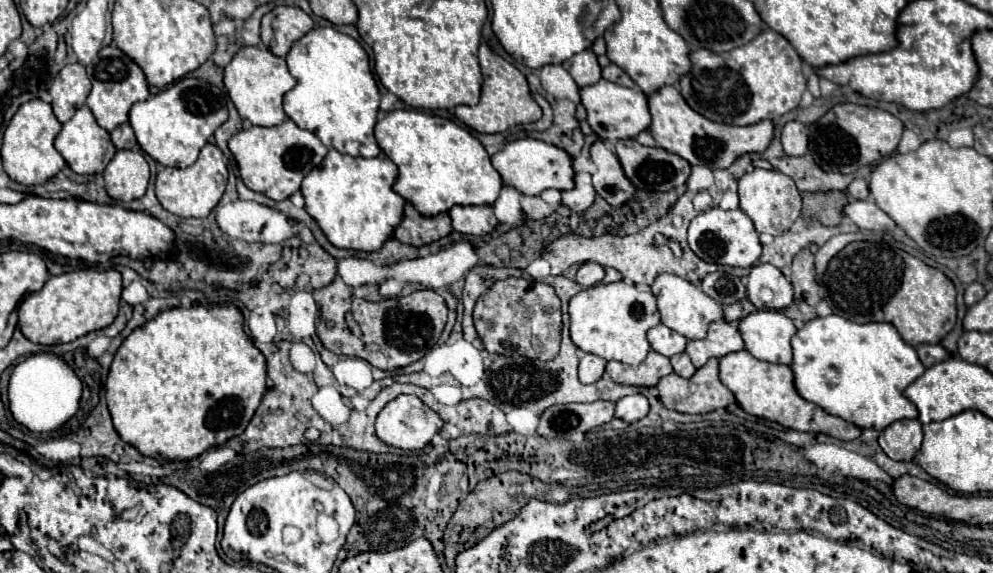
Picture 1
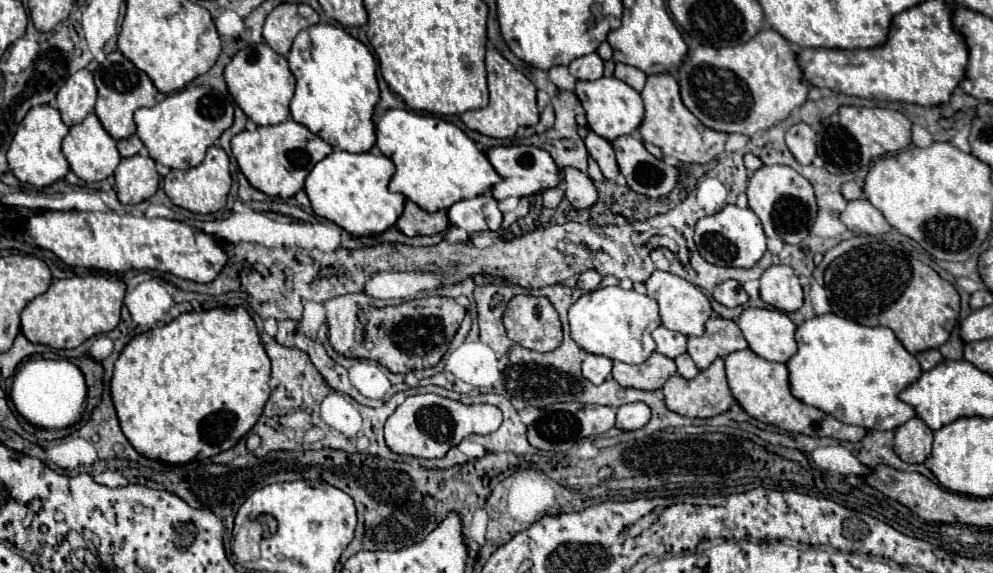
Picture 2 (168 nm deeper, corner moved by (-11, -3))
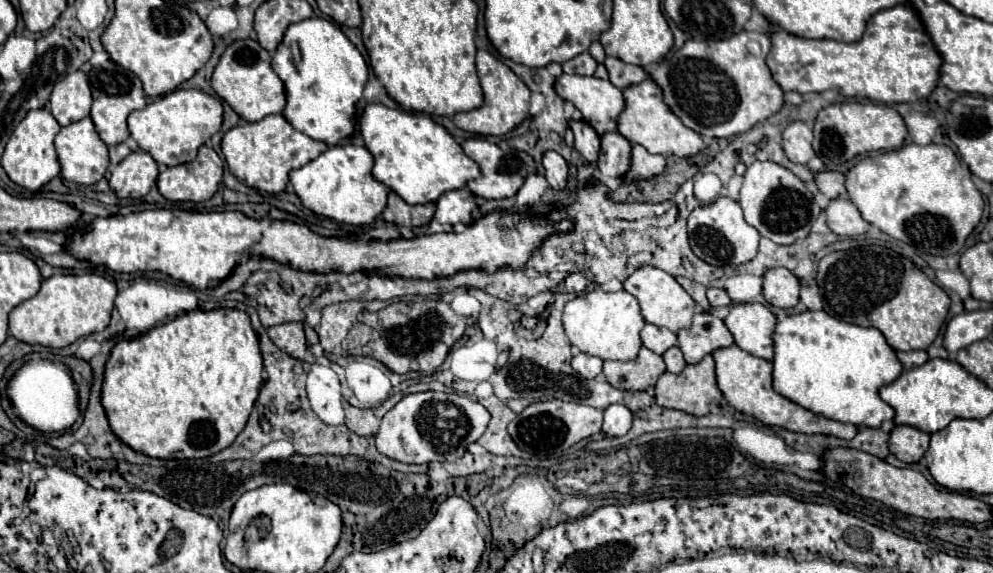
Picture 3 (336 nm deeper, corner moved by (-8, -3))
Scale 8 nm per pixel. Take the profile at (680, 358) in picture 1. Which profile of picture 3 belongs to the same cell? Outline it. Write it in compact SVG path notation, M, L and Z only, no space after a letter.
M671 347L663 353L663 361L667 365L667 371L669 373L681 373L685 369L685 359L683 359L683 353L679 351L679 347Z

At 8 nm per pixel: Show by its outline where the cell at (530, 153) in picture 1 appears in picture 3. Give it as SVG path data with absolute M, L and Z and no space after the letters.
M467 139L461 145L463 145L463 151L475 163L479 163L479 167L483 171L481 179L469 181L469 189L477 197L483 197L483 199L507 199L507 197L513 197L519 191L519 187L525 183L525 177L537 171L535 169L535 159L525 151L517 151L517 149L501 151L495 143L489 143L485 139Z

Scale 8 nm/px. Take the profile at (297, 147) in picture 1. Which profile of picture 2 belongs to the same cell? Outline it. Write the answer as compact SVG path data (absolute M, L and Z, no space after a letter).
M286 119L278 125L256 127L254 131L242 131L232 137L230 147L240 171L250 181L250 185L270 197L280 199L288 199L304 189L304 177L312 171L312 165L332 153L332 147L326 141L292 119Z

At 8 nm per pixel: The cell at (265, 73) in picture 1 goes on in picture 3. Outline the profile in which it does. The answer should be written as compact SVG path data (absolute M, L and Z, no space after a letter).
M239 39L225 49L213 71L211 85L215 93L225 99L241 119L249 123L261 121L267 115L283 113L285 109L285 85L273 71L271 61L273 57L255 39Z

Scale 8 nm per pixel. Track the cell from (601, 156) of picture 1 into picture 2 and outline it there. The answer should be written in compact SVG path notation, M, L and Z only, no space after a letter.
M588 131L586 139L584 139L584 145L590 153L590 157L598 163L598 167L602 169L604 177L606 179L616 179L618 177L618 169L616 169L616 157L612 153L612 145L610 141L602 139L600 135Z

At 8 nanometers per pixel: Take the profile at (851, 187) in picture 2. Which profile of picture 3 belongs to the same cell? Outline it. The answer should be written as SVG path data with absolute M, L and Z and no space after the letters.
M823 171L815 175L817 179L817 187L819 191L827 197L827 199L837 199L837 197L847 197L847 189L845 189L845 177L837 171Z

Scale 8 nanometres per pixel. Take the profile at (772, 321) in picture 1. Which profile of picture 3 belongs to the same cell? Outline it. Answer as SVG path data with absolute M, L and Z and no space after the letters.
M739 303L733 305L725 325L735 337L735 343L761 359L773 359L773 329L777 317L761 303Z

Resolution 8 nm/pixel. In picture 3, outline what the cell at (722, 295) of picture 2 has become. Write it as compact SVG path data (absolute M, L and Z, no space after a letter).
M709 289L707 291L707 299L711 303L711 307L725 307L725 305L731 305L731 297L725 289Z

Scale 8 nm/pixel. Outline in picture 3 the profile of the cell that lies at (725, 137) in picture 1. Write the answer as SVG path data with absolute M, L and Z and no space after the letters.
M645 79L637 85L625 87L623 95L625 95L625 109L619 115L617 131L625 139L629 139L629 143L639 143L649 153L673 157L693 157L709 145L699 133L693 133L693 129L681 125L681 119L669 109L669 105L665 105L661 89L657 89L657 83L653 79Z

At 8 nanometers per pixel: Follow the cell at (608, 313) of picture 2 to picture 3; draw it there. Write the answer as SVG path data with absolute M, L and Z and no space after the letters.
M587 291L571 299L563 311L563 325L571 345L575 345L587 355L597 355L601 359L633 361L633 357L637 357L643 345L639 333L645 323L647 321L641 317L641 307L637 305L637 299L625 291Z

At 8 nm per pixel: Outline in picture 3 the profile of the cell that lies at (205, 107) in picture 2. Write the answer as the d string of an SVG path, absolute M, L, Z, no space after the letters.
M175 89L149 103L145 109L133 111L127 119L131 137L139 143L139 147L151 153L151 157L157 163L167 167L193 161L193 157L197 157L199 147L221 129L221 121L223 121L221 101L199 89Z

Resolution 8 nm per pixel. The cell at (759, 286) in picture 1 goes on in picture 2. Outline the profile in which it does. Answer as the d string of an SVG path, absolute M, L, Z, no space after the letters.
M788 265L768 267L760 277L760 297L780 311L798 311L804 303L798 275Z

